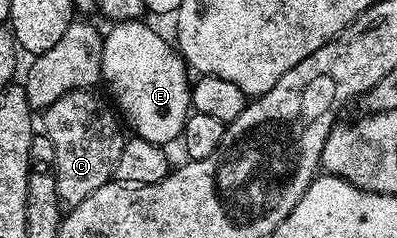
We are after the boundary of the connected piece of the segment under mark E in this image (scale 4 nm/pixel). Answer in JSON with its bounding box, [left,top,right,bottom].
[101,19,192,146]

